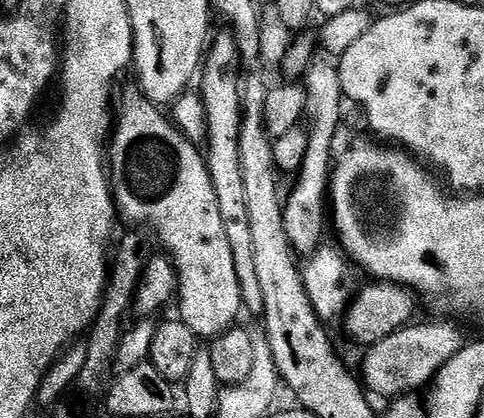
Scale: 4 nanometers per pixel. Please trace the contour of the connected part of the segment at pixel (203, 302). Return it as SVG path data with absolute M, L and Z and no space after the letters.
M132 87L119 94L120 118L114 121L110 133L110 144L106 149L106 165L110 170L112 199L121 218L137 221L137 226L152 225L155 240L165 245L167 252L176 265L180 280L178 290L179 320L196 333L197 338L215 339L233 328L242 314L242 298L238 271L234 267L234 255L230 251L230 238L222 223L222 211L218 207L218 195L214 195L214 183L210 179L205 154L186 139L167 116L153 105L139 88Z

